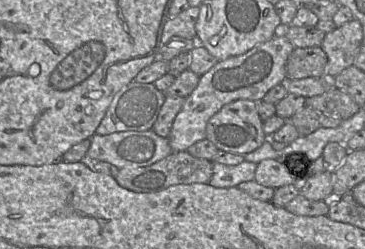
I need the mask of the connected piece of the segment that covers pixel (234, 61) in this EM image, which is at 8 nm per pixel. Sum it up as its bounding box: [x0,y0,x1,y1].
[168,35,294,152]

